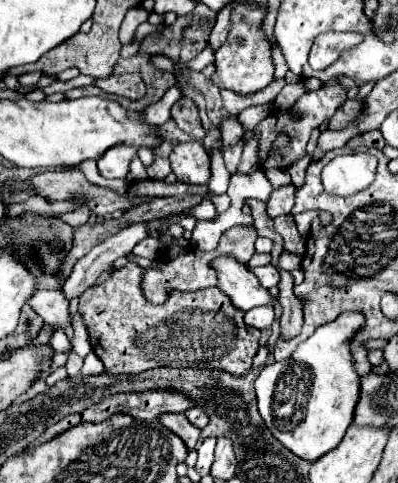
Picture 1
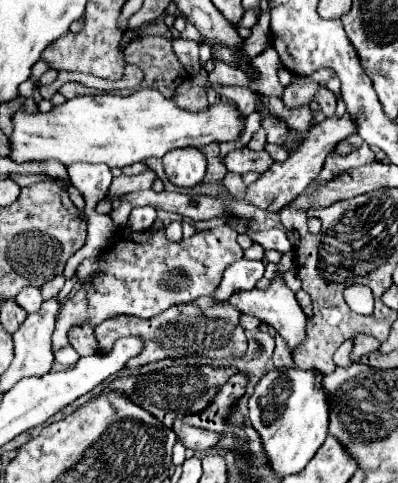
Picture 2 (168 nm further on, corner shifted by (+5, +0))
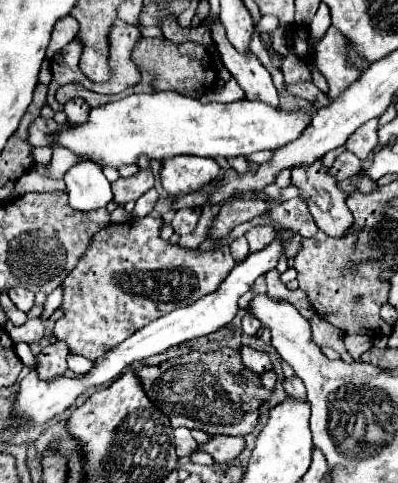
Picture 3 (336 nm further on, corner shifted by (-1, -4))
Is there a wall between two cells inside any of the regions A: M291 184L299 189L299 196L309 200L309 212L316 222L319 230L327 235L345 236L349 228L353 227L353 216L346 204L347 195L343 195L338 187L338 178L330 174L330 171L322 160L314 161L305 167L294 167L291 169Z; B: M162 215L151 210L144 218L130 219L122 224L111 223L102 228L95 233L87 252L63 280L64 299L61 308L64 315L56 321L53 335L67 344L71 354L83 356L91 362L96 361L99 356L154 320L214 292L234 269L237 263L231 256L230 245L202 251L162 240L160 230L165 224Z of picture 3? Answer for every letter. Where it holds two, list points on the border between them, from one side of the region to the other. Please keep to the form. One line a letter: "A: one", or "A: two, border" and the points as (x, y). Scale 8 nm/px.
A: one
B: one

